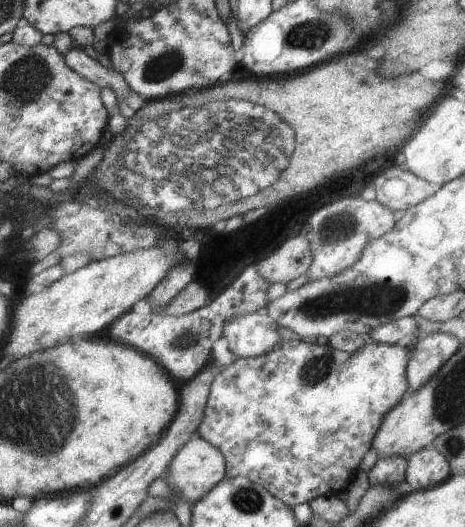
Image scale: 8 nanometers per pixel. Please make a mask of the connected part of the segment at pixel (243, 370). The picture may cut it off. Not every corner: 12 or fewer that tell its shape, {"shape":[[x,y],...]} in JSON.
{"shape":[[284,340],[213,375],[195,437],[290,508],[343,493],[407,350]]}

